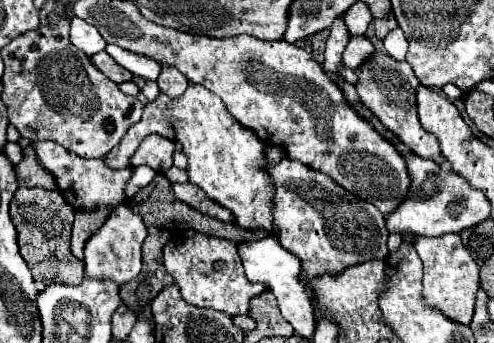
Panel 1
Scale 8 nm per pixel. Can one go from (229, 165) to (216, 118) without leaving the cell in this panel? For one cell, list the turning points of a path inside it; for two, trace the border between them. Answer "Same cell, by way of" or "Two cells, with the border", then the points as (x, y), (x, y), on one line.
Same cell, by way of (217, 125)

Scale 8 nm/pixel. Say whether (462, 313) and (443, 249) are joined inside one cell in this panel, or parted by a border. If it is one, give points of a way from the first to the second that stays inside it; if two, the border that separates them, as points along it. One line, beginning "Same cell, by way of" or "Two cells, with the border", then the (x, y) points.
Same cell, by way of (450, 279)

